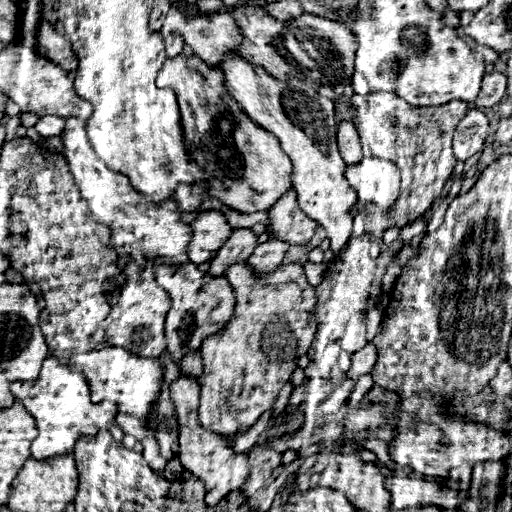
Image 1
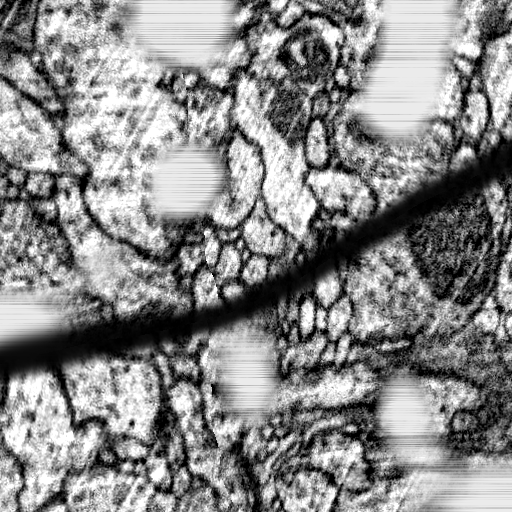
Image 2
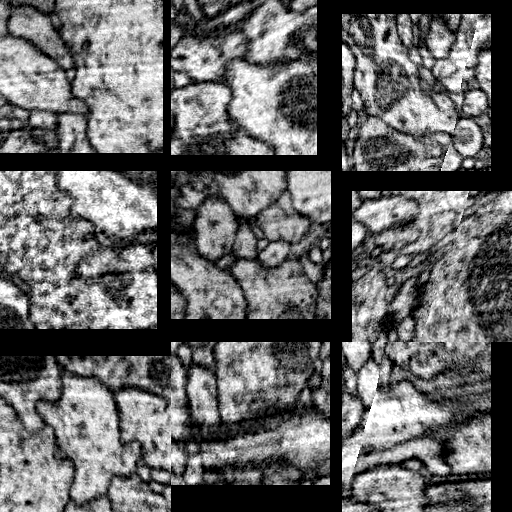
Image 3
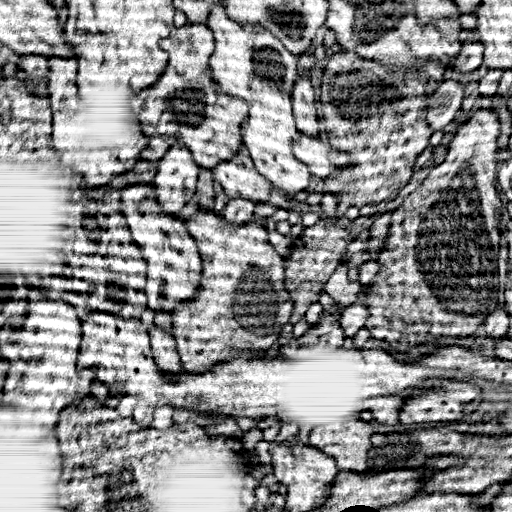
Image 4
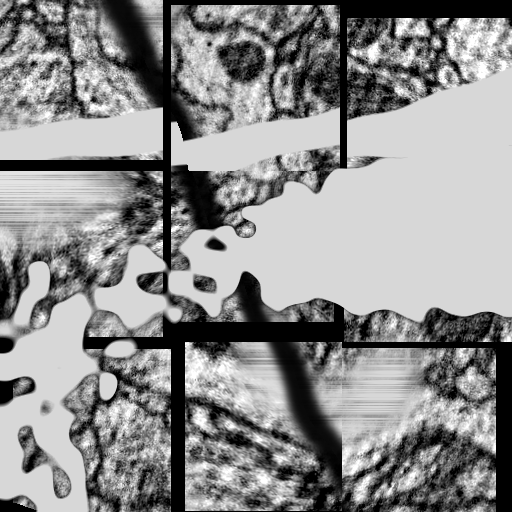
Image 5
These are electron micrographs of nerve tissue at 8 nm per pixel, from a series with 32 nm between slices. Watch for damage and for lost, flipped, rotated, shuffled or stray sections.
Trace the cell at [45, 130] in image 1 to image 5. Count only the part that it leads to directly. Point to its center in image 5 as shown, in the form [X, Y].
[53, 11]

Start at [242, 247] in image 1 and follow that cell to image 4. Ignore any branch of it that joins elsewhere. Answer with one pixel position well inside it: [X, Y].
[205, 192]

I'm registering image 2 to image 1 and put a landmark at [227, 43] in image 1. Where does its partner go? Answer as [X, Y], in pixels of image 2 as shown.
[244, 69]

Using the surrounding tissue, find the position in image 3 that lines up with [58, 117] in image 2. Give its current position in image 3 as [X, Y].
[73, 72]

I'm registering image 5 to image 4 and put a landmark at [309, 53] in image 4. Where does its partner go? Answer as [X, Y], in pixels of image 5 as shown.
[295, 42]

